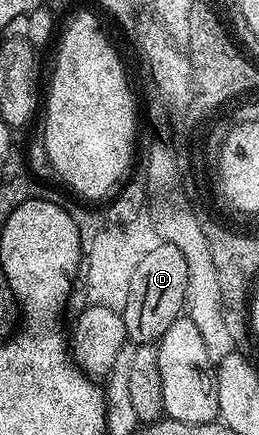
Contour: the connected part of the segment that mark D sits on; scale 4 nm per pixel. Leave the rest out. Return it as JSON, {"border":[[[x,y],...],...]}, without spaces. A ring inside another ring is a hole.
{"border":[[[162,243],[156,250],[151,250],[145,257],[136,261],[134,278],[130,278],[130,294],[126,294],[126,306],[122,309],[124,325],[128,340],[137,344],[156,344],[170,330],[176,320],[181,319],[185,311],[184,295],[187,286],[187,264],[182,256],[182,251],[174,245]]]}

